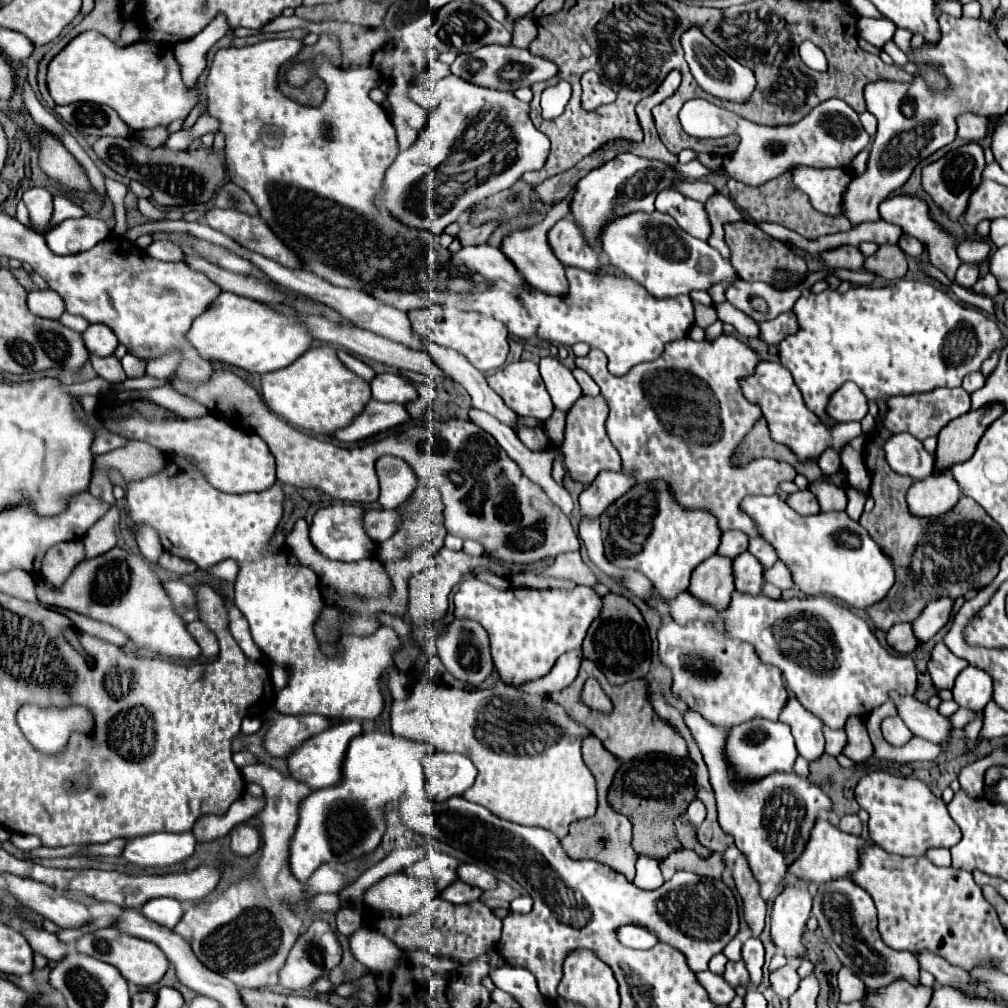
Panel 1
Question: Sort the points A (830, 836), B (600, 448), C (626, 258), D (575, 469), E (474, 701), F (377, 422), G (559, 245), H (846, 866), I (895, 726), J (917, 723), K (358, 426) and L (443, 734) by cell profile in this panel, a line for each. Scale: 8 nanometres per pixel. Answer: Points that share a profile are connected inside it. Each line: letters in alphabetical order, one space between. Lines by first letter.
A H
B D
C
E L
F K
G
I
J

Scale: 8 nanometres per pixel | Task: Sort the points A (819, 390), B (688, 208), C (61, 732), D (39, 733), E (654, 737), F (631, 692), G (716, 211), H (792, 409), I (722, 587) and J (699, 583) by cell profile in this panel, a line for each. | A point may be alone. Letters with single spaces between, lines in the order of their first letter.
A
B
C D
E F
G
H
I J

